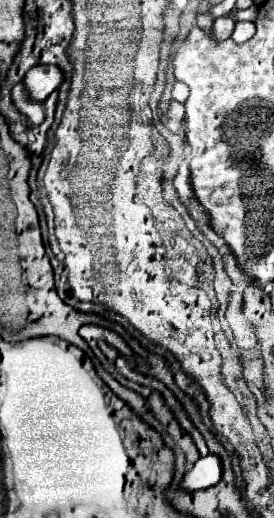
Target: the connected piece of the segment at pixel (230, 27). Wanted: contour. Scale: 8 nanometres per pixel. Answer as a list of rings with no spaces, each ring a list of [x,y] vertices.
[[[222,16],[216,19],[212,26],[212,32],[214,33],[214,37],[216,39],[220,39],[223,41],[230,37],[233,33],[235,27],[235,21],[232,16]]]

